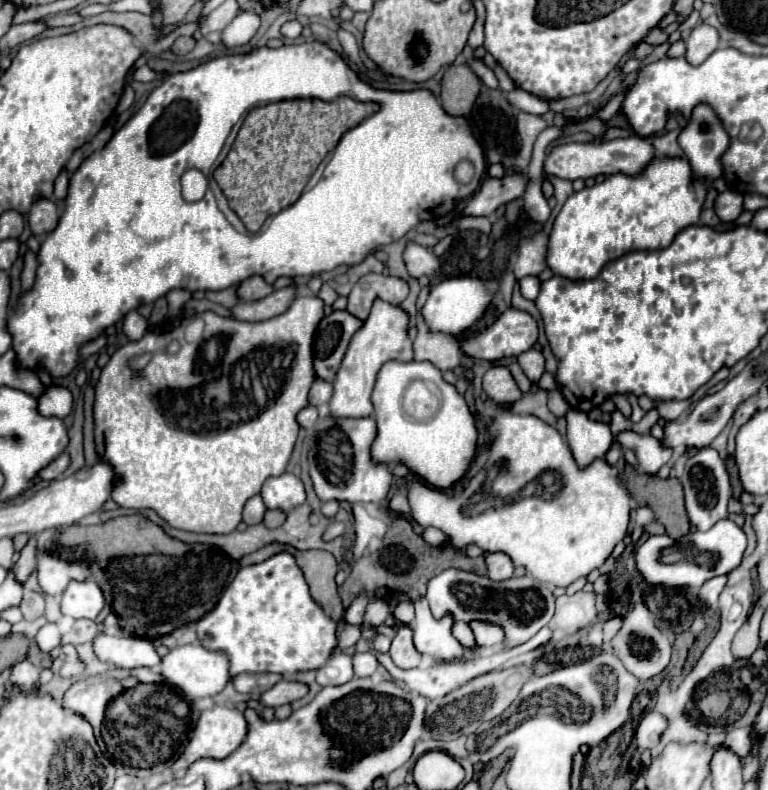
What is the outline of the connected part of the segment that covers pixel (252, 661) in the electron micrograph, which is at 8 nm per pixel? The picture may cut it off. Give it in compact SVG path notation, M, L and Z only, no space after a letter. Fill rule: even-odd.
M289 553L273 555L259 565L241 567L233 583L225 589L217 607L207 613L207 617L197 621L199 643L207 649L219 649L229 655L231 677L239 673L297 673L317 669L329 659L331 651L337 647L335 631L337 623L331 621L323 613L323 609L311 599L305 577Z

